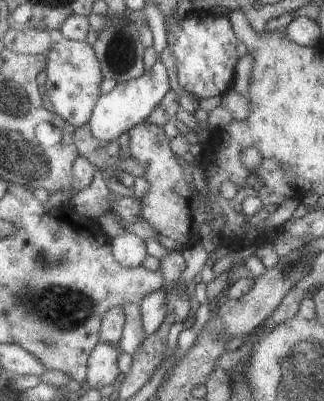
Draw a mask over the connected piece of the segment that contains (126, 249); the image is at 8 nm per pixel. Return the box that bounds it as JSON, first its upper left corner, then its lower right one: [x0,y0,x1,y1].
[110,232,148,268]

